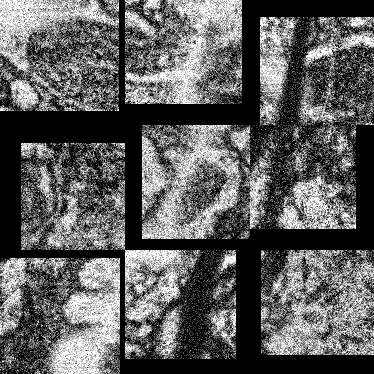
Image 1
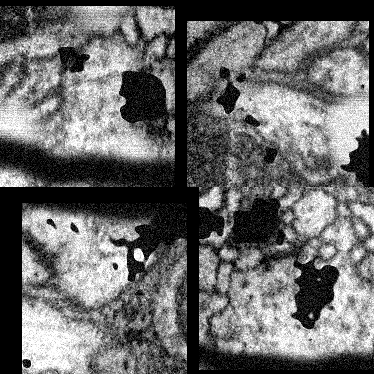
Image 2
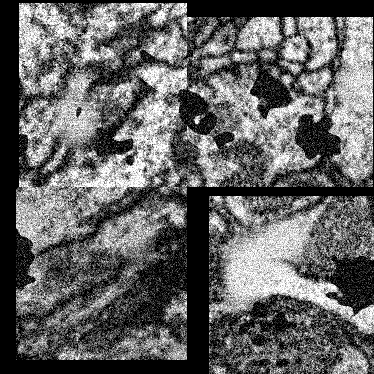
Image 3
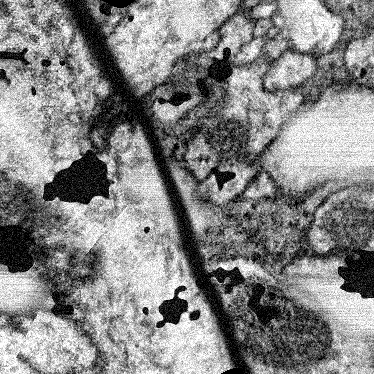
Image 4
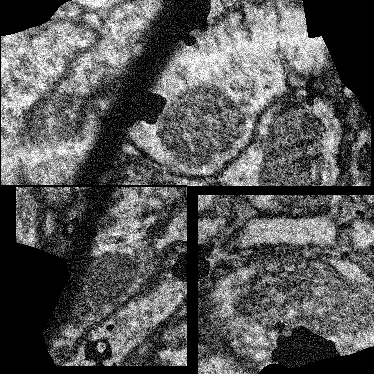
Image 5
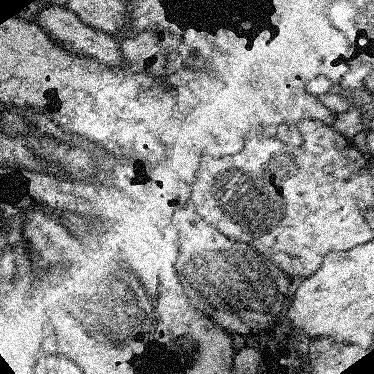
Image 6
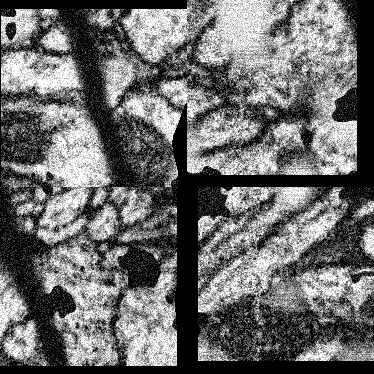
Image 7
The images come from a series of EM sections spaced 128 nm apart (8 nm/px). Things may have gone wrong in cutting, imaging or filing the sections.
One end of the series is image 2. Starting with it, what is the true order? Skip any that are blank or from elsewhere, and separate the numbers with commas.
2, 7, 6, 3, 5, 1, 4

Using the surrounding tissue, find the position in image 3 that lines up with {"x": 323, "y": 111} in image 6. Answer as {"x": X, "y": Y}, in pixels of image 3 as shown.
{"x": 198, "y": 60}

